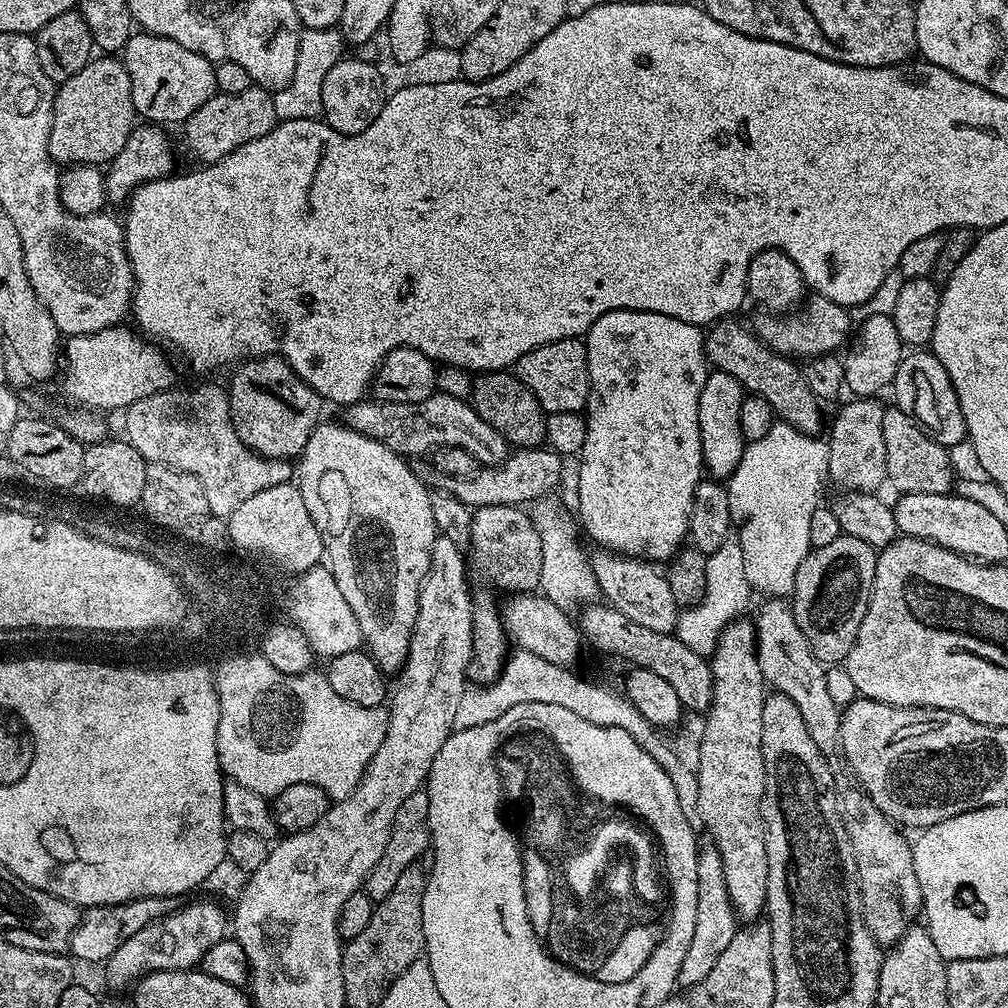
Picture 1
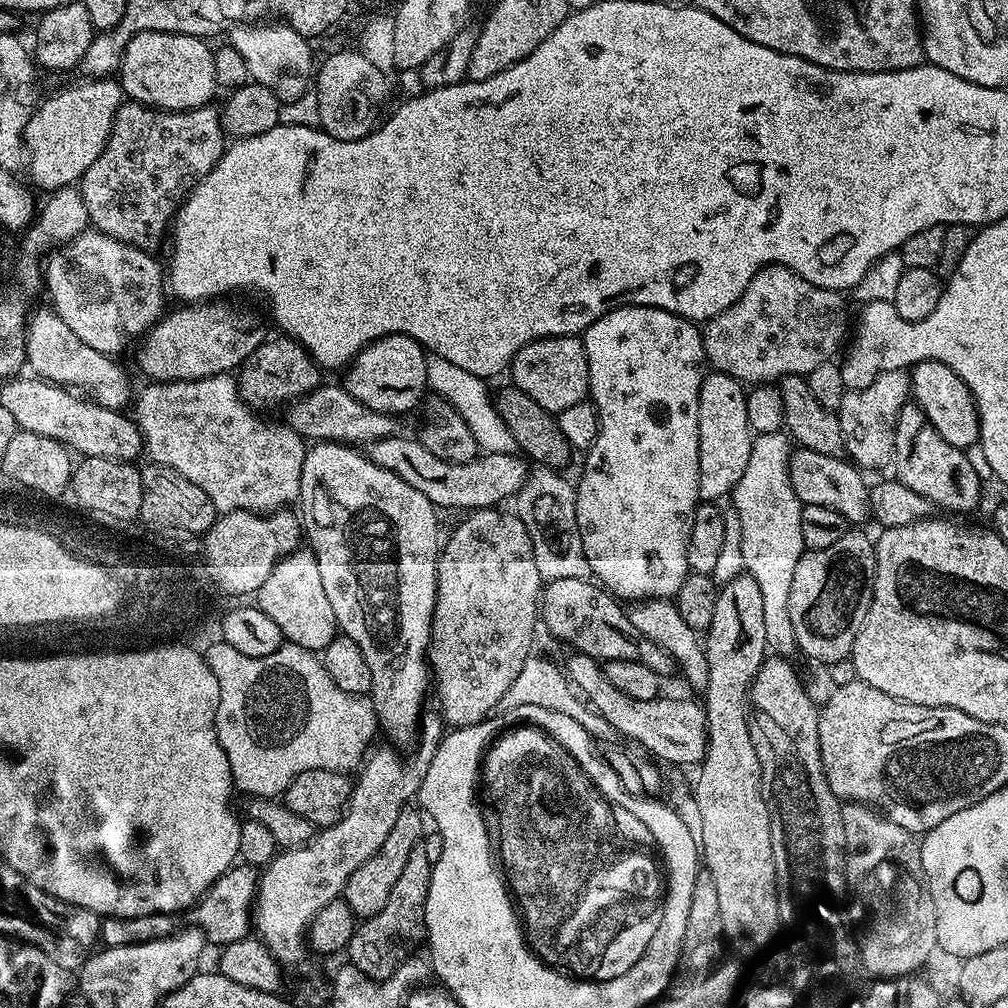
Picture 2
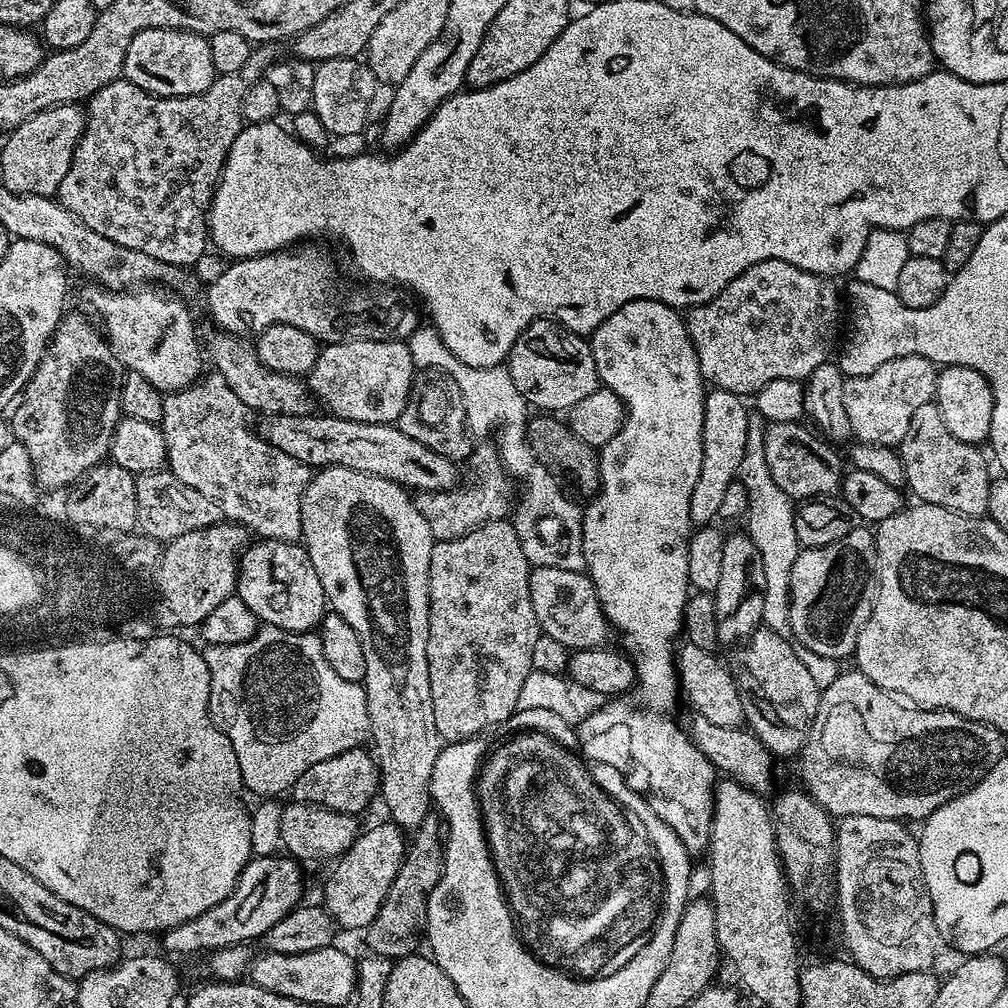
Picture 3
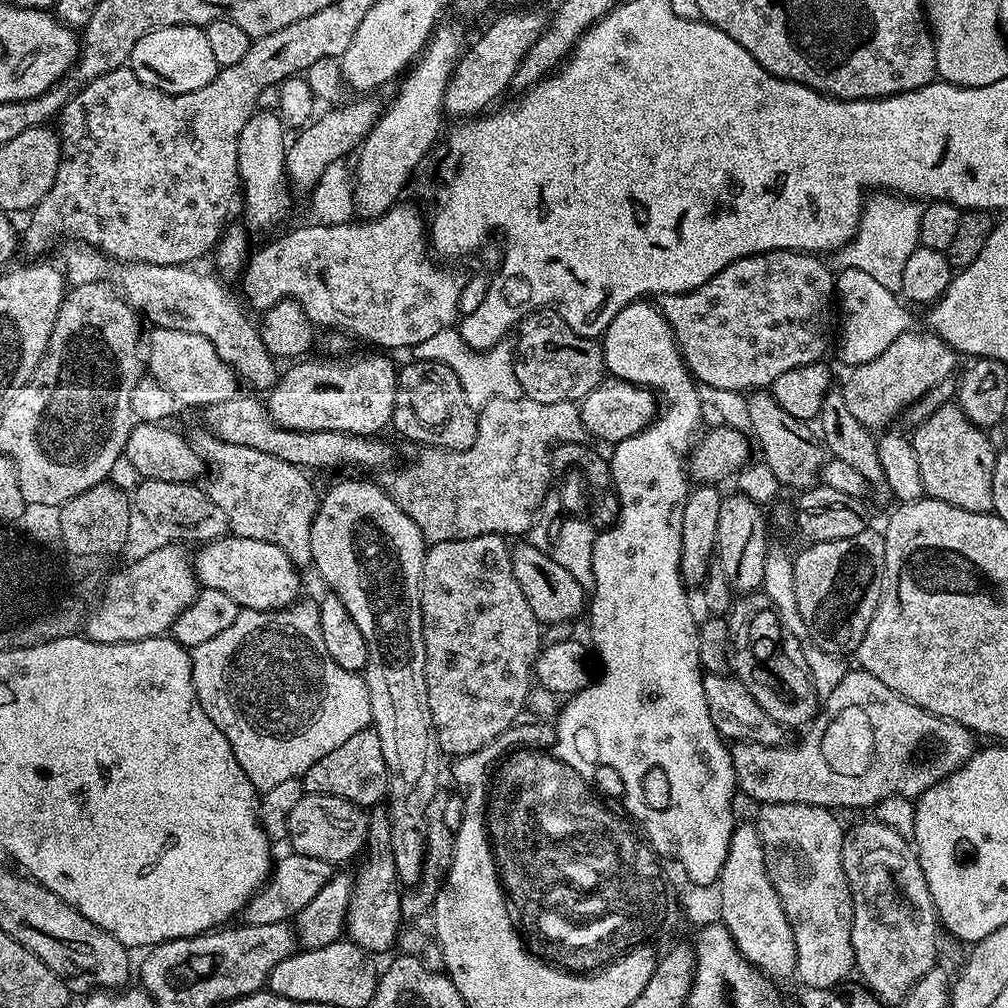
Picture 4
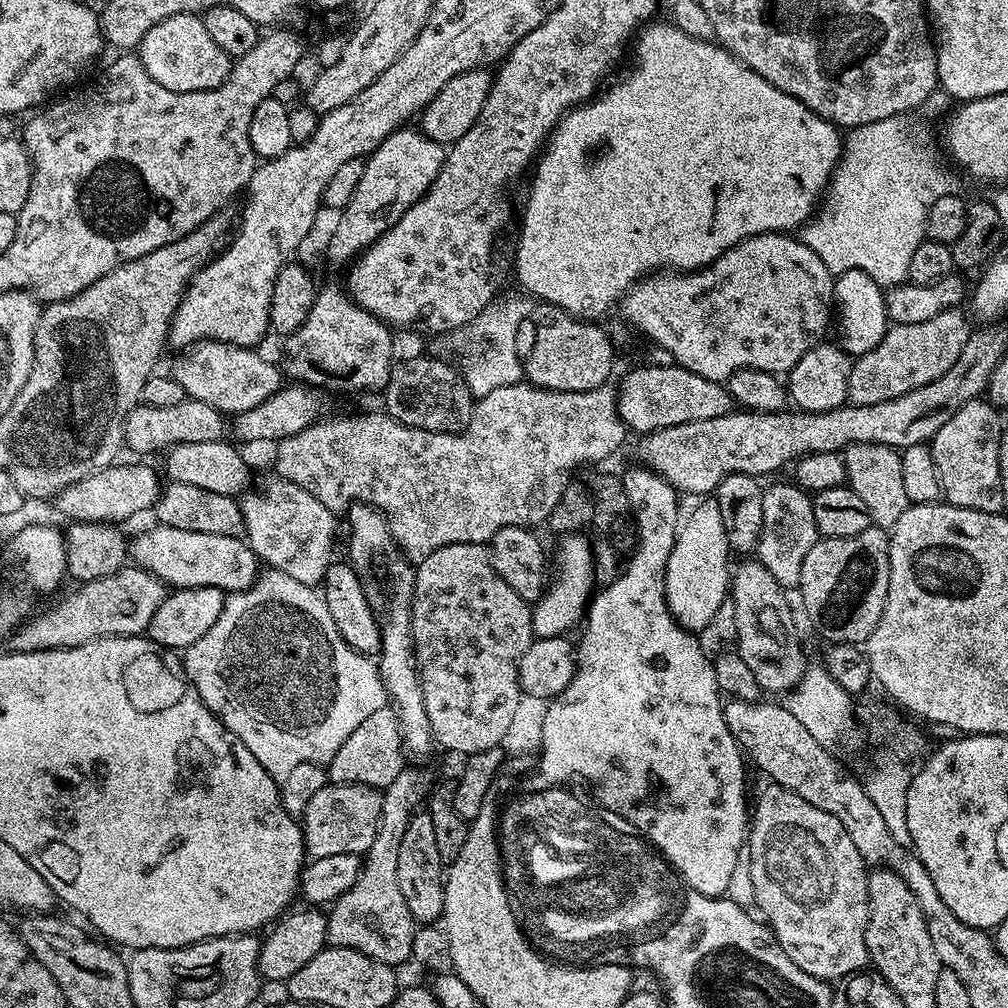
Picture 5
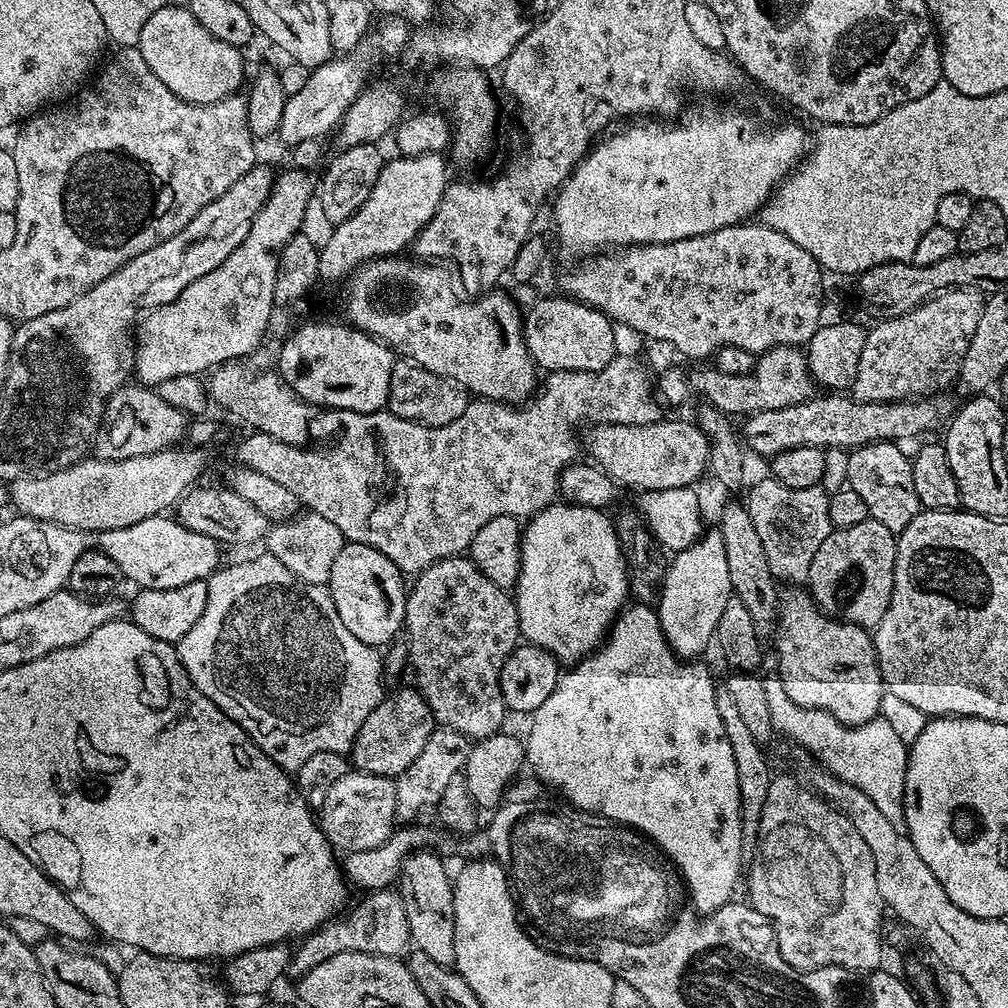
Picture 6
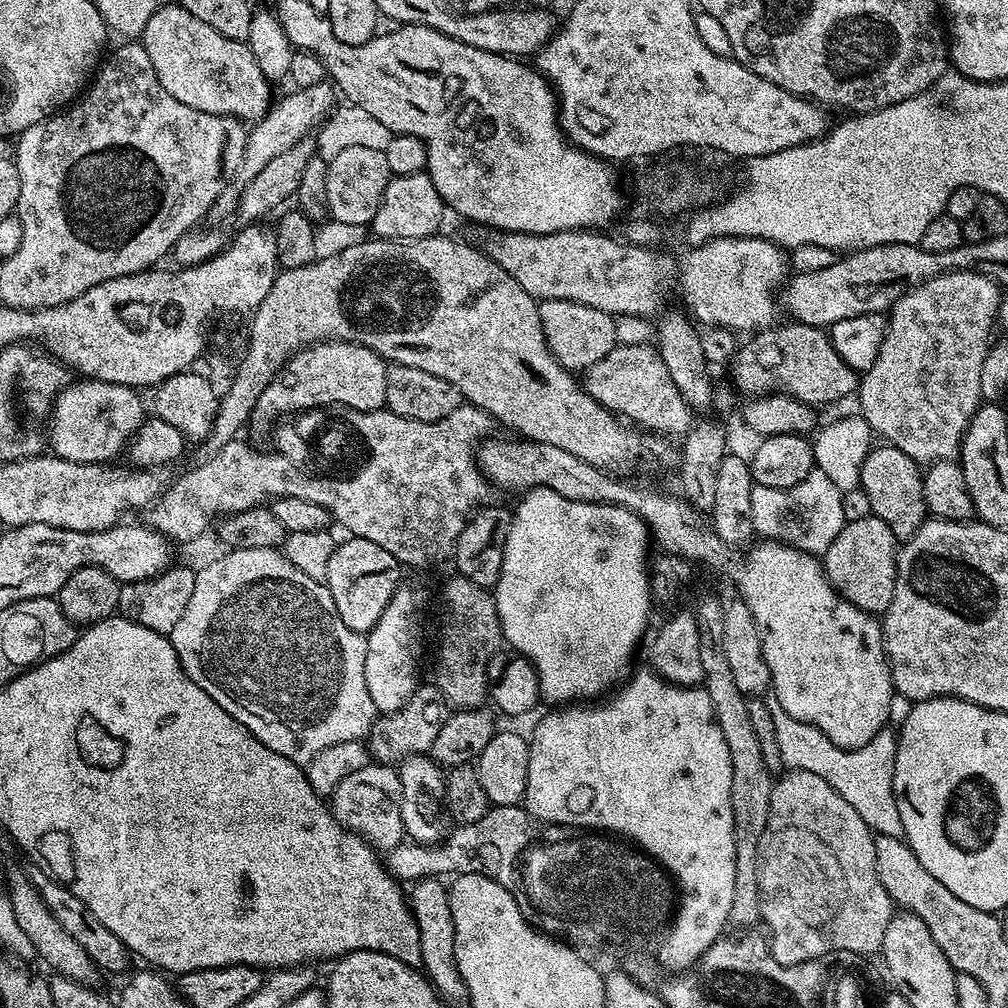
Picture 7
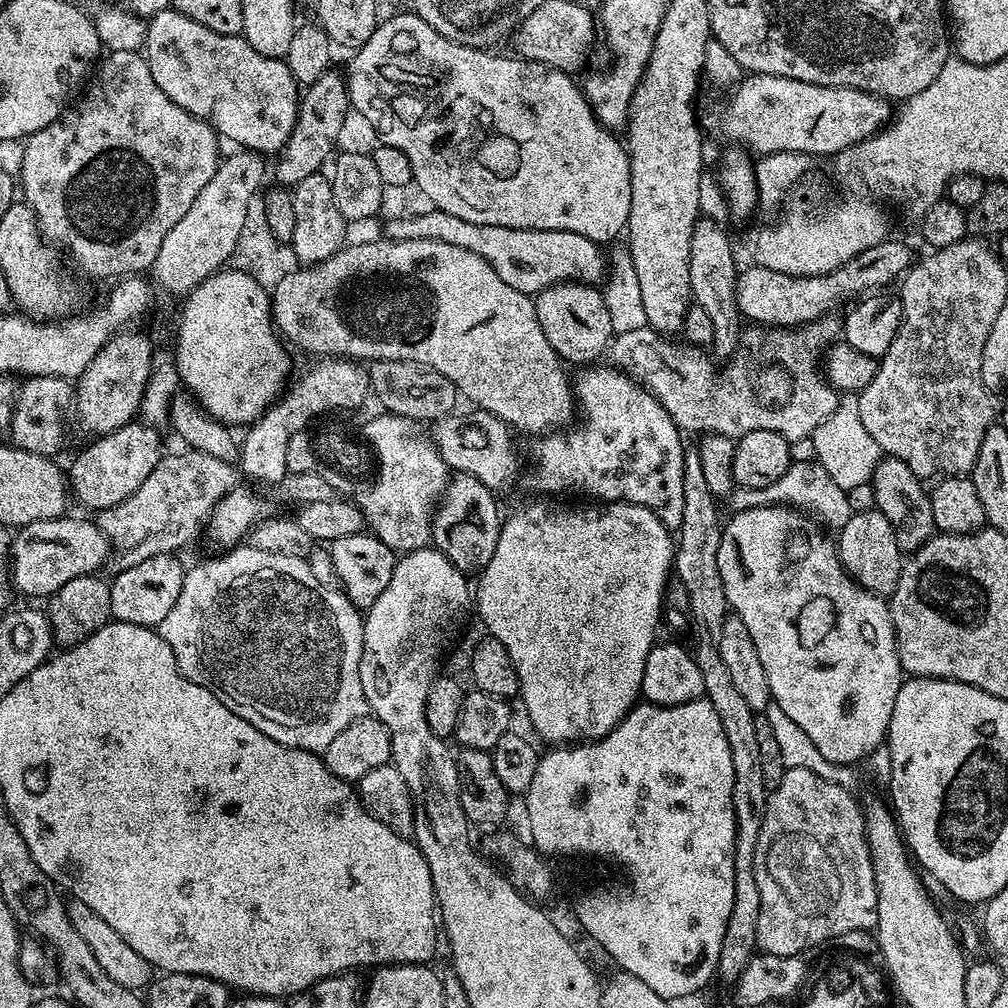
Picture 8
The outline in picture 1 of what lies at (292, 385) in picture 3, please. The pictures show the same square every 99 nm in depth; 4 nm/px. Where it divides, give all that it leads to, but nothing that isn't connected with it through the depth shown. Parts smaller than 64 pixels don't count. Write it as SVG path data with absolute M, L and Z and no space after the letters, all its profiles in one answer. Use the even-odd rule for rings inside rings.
M437 391L417 404L365 398L357 404L347 405L343 412L342 420L347 427L382 442L382 446L405 458L424 458L427 452L432 454L441 448L461 448L474 454L481 465L491 466L510 455L508 441L472 409L467 399L445 392Z

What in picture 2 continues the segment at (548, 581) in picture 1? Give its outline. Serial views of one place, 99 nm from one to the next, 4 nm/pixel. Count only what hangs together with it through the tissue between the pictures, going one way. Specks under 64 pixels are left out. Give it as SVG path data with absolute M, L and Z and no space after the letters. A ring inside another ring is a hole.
M537 467L514 497L515 515L519 516L530 534L534 563L544 582L575 576L587 577L590 573L590 562L582 550L582 534L576 517L576 489L573 481L560 475L564 474L551 468Z

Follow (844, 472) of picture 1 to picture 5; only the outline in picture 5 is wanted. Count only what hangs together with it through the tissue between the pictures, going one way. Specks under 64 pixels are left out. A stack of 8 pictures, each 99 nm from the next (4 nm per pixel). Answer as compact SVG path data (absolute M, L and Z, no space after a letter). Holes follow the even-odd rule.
M951 308L935 318L929 318L927 322L914 322L913 324L892 324L885 332L882 342L874 350L870 350L864 356L855 357L850 370L850 382L848 383L848 400L853 404L873 404L874 402L886 402L906 394L910 390L918 390L918 386L926 386L934 382L934 378L942 378L954 362L958 362L958 354L962 354L962 346L966 346L970 325L969 317L963 316L960 308Z

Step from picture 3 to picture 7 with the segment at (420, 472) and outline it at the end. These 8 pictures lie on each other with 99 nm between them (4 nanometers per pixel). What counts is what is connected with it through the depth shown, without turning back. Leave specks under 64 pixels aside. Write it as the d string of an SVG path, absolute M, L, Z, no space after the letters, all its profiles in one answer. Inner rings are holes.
M80 378L56 395L56 403L50 413L50 448L55 455L79 464L108 464L119 452L123 453L132 442L132 437L143 426L146 404L140 401L141 393L126 384L111 384L95 378Z

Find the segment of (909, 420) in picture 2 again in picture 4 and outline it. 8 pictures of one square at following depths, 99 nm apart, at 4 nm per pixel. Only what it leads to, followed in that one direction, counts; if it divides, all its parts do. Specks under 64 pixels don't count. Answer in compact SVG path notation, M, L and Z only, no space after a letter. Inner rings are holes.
M956 402L942 405L930 419L922 422L913 432L916 433L911 433L910 439L914 446L914 454L918 454L918 470L922 470L925 497L941 500L962 510L992 512L994 493L990 485L994 483L992 471L998 448L997 445L992 445L992 440L988 437L991 435L977 424L972 424Z

